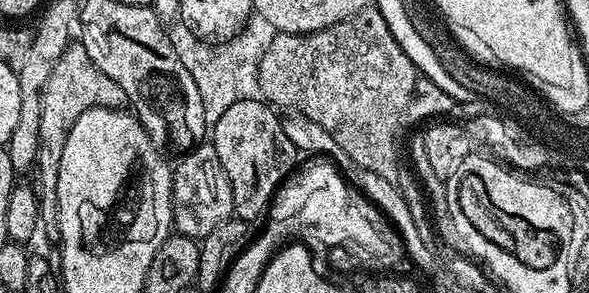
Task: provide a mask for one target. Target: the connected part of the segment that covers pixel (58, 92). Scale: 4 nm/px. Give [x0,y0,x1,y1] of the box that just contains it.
[34,42,128,229]

